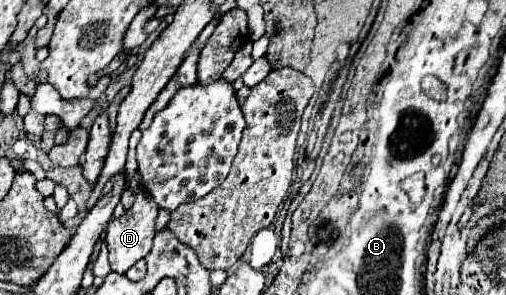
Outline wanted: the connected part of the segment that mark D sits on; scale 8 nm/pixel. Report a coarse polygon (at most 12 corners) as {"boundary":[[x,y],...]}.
{"boundary":[[150,194],[108,224],[110,266],[126,274],[152,246],[158,206]]}

